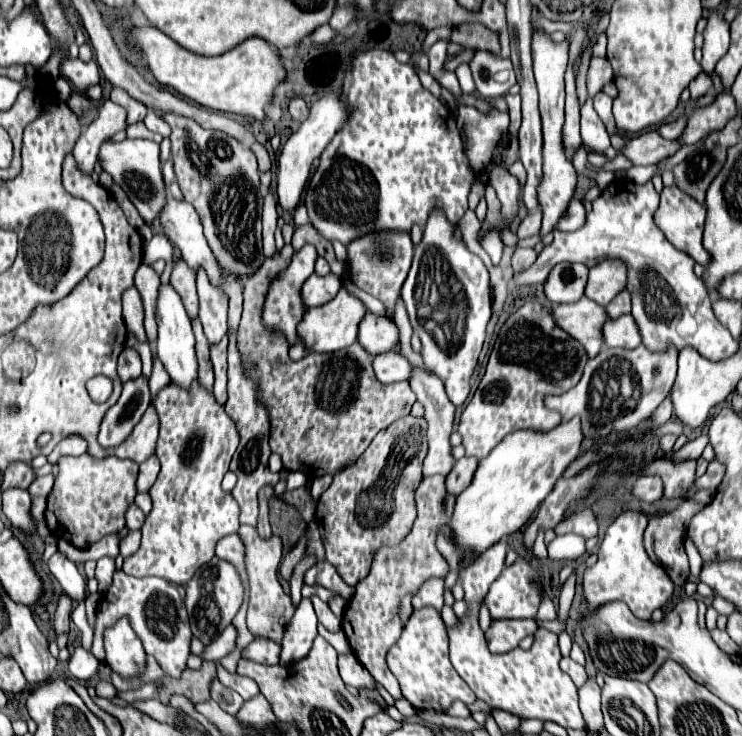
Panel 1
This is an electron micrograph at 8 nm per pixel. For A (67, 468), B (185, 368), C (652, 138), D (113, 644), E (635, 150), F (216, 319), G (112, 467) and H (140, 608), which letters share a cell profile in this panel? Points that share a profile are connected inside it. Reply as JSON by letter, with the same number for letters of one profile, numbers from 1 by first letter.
{"A":1,"B":2,"C":3,"D":4,"E":3,"F":5,"G":1,"H":6}

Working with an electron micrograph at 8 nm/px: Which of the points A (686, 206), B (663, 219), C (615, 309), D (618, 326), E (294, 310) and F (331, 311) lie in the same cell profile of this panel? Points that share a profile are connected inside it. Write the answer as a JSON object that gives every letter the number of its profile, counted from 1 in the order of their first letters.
{"A":1,"B":1,"C":2,"D":3,"E":4,"F":5}

